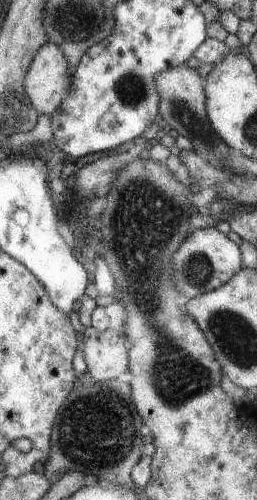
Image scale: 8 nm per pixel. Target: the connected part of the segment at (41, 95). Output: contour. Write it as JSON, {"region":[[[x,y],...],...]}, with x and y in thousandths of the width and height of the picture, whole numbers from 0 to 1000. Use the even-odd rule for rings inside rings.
{"region":[[[175,84],[140,102],[78,170],[144,228],[202,228],[261,190],[265,130],[226,92]]]}

